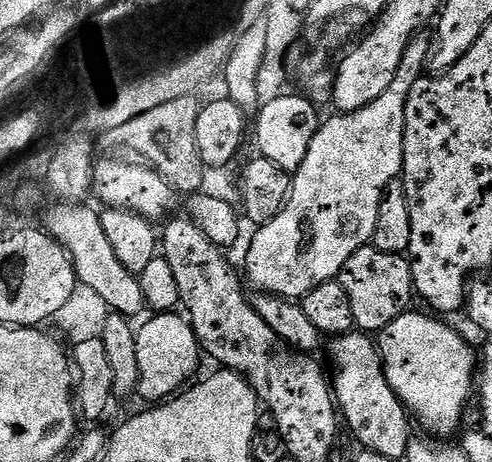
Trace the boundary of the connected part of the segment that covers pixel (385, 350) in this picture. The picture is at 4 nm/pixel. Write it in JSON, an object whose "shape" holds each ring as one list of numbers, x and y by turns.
{"shape":[[428,313,414,314,396,317,392,325,377,332,376,344,382,357,382,368,402,406,420,419,429,436,450,435,461,425,466,402,476,391,476,351,474,355,465,337,453,331,446,324,449,322]]}

